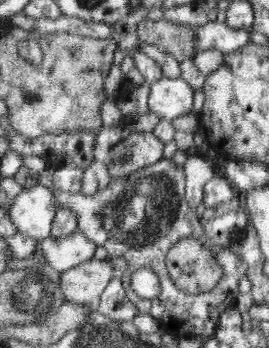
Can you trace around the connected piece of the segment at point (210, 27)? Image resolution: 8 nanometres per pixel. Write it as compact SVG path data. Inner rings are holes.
M222 18L216 22L208 20L204 26L196 29L196 54L211 49L216 49L224 55L231 53L246 43L251 43L249 31L248 29L232 30Z

